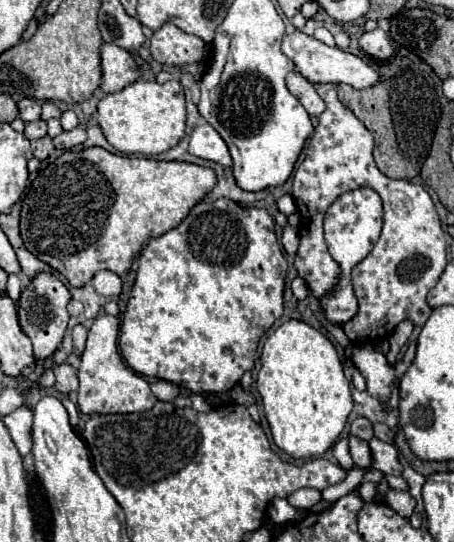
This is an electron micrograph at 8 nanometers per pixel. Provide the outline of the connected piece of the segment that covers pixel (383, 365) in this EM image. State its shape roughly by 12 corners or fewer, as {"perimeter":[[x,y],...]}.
{"perimeter":[[416,343],[390,364],[371,344],[358,344],[352,362],[380,402],[410,367]]}

